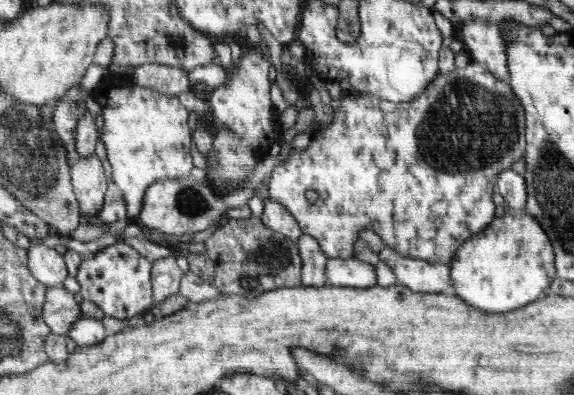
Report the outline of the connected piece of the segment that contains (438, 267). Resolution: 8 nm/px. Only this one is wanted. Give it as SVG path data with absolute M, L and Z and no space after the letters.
M382 244L380 260L390 266L398 284L410 288L413 292L441 293L450 292L450 266L401 256L396 250Z

